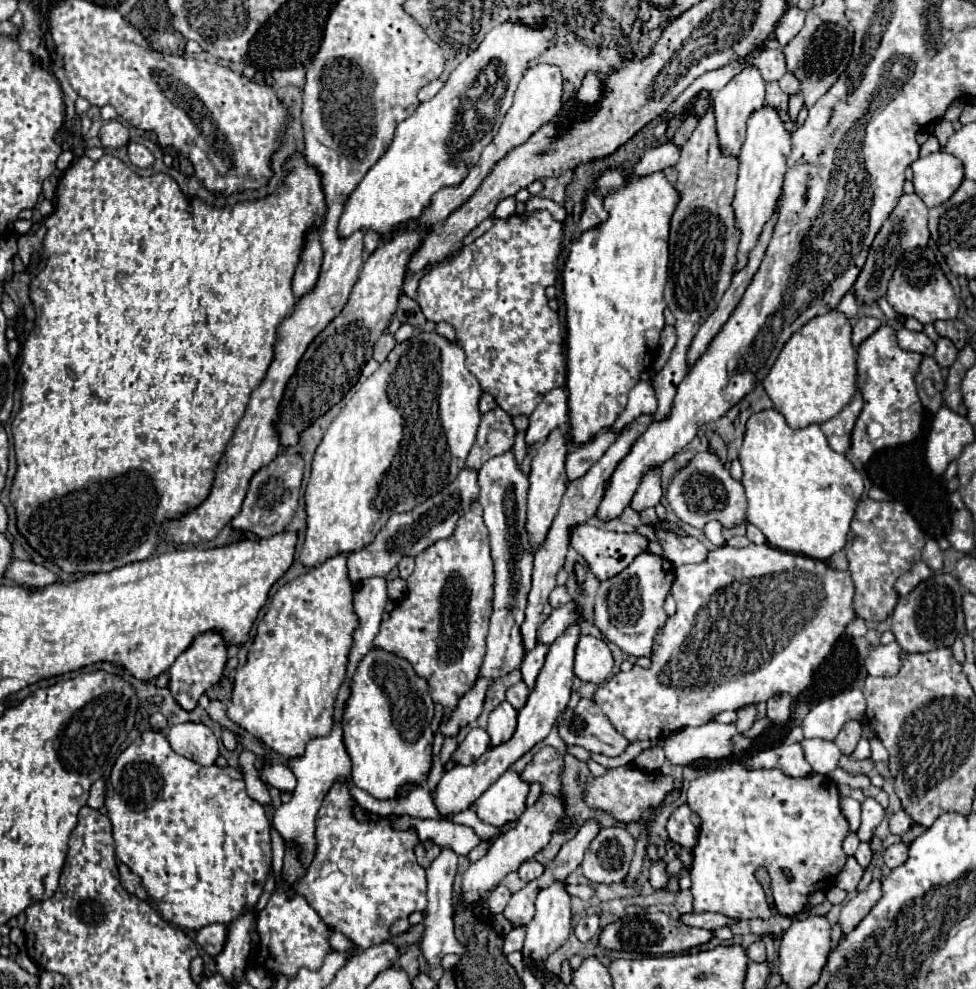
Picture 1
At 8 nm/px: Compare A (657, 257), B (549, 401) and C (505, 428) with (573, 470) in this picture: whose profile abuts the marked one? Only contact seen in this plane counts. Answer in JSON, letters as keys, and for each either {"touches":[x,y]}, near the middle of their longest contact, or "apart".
{"A":{"touches":[593,438]},"B":"apart","C":"apart"}

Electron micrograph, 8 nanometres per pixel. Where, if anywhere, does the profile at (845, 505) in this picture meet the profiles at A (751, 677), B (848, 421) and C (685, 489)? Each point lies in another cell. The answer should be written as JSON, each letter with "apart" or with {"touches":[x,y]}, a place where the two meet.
{"A":{"touches":[796,553]},"B":{"touches":[828,443]},"C":{"touches":[745,499]}}

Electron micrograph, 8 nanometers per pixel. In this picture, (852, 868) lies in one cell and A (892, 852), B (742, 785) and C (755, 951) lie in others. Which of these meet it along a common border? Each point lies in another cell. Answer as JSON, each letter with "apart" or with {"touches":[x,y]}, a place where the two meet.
{"A":"apart","B":{"touches":[841,869]},"C":"apart"}

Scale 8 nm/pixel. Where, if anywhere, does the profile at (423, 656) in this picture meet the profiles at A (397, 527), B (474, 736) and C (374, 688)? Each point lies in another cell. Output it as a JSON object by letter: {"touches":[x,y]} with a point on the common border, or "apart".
{"A":{"touches":[451,532]},"B":"apart","C":{"touches":[412,666]}}

